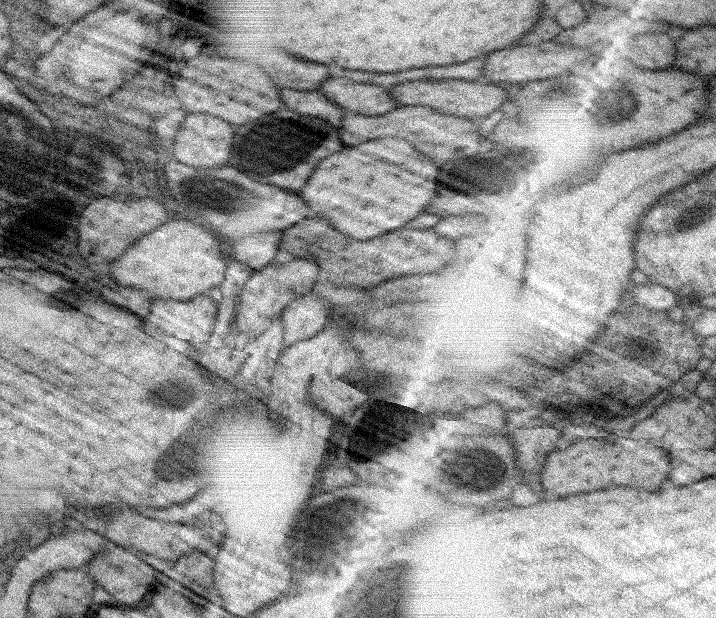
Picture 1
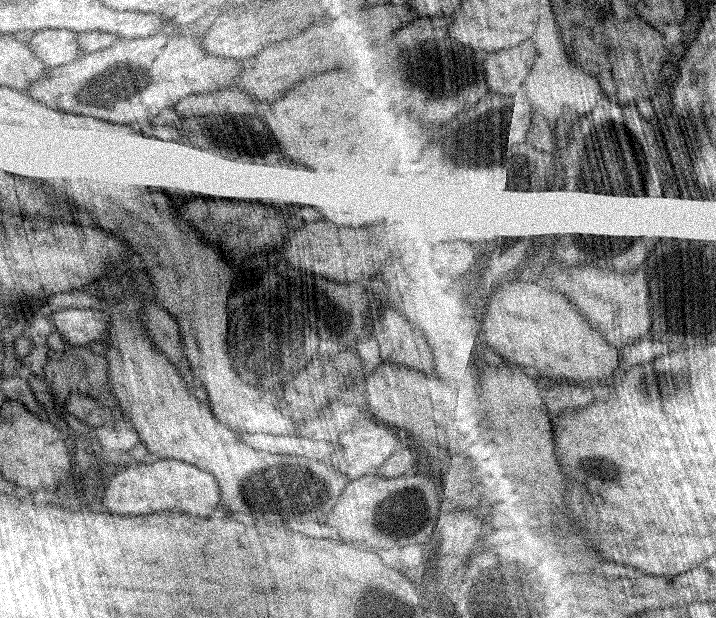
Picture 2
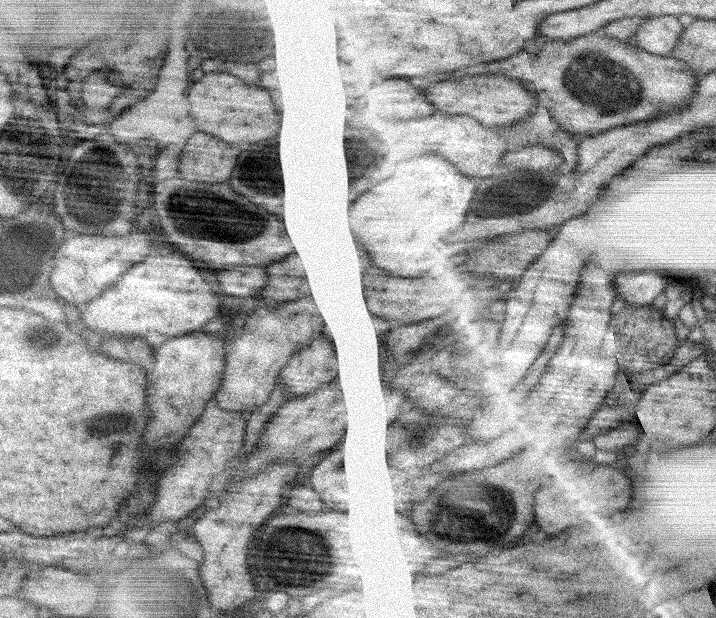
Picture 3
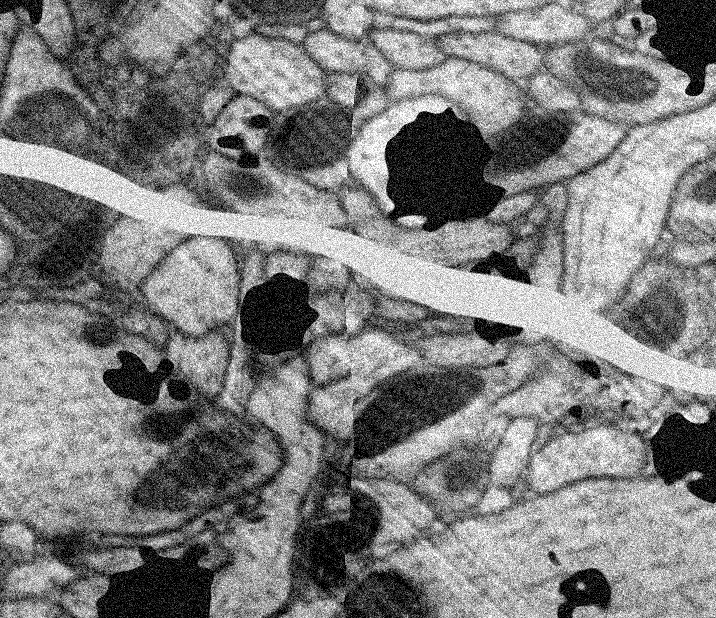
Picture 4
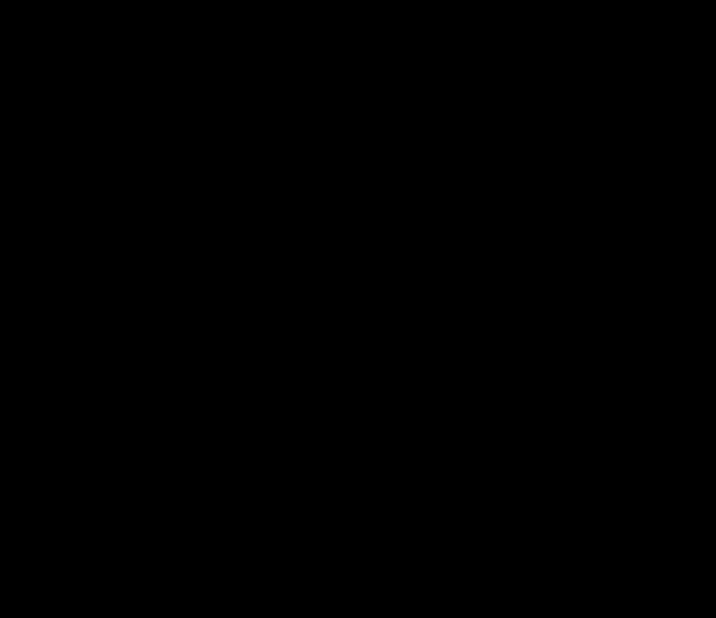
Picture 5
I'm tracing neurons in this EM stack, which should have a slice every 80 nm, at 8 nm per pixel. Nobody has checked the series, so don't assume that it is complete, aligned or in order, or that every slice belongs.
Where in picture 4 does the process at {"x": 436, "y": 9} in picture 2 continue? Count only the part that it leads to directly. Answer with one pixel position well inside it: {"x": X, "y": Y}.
{"x": 337, "y": 55}

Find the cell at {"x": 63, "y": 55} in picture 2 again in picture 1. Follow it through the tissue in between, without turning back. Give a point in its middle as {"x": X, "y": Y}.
{"x": 652, "y": 53}

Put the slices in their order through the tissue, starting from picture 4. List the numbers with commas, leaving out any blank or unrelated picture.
4, 1, 3, 2

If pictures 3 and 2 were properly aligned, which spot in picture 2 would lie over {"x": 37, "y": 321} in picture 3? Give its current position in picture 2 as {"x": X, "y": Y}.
{"x": 652, "y": 367}

